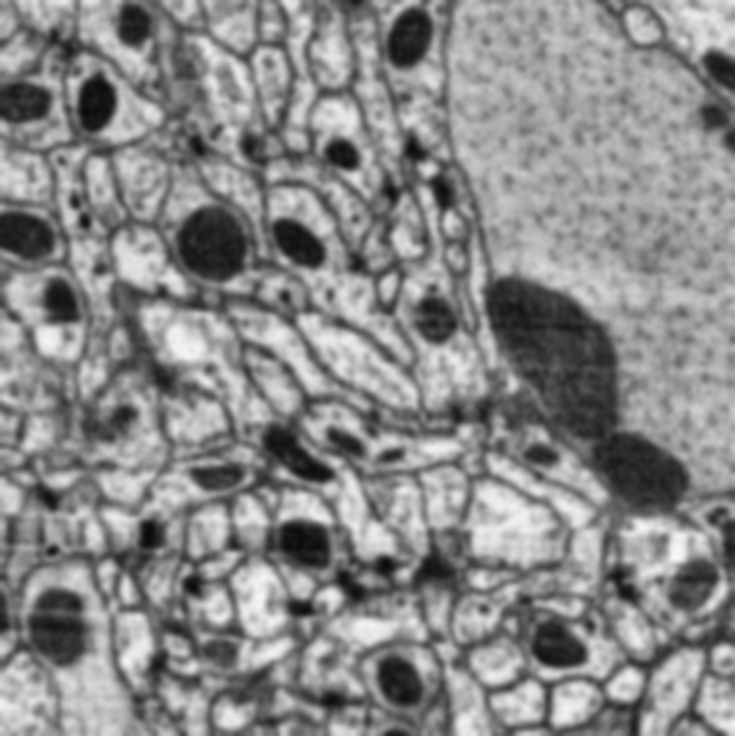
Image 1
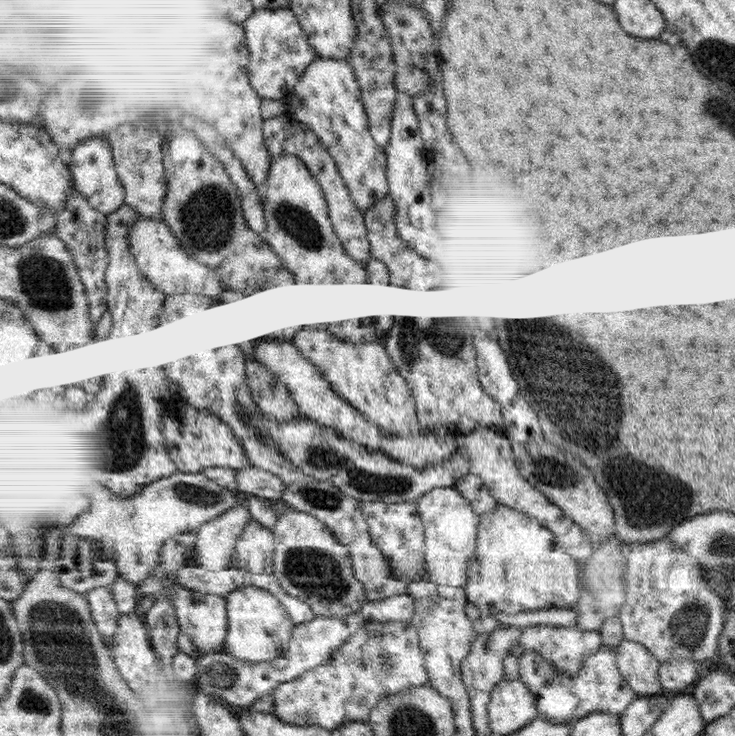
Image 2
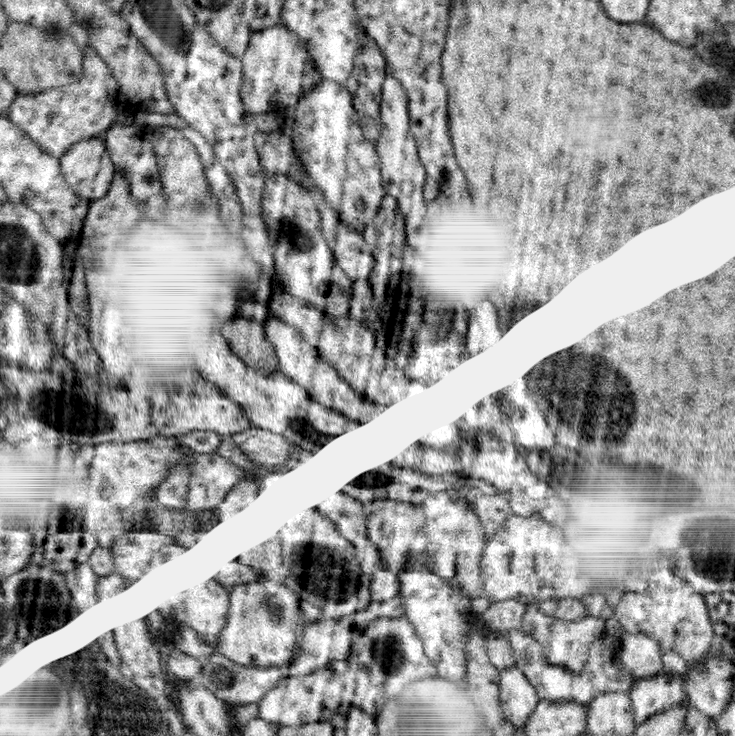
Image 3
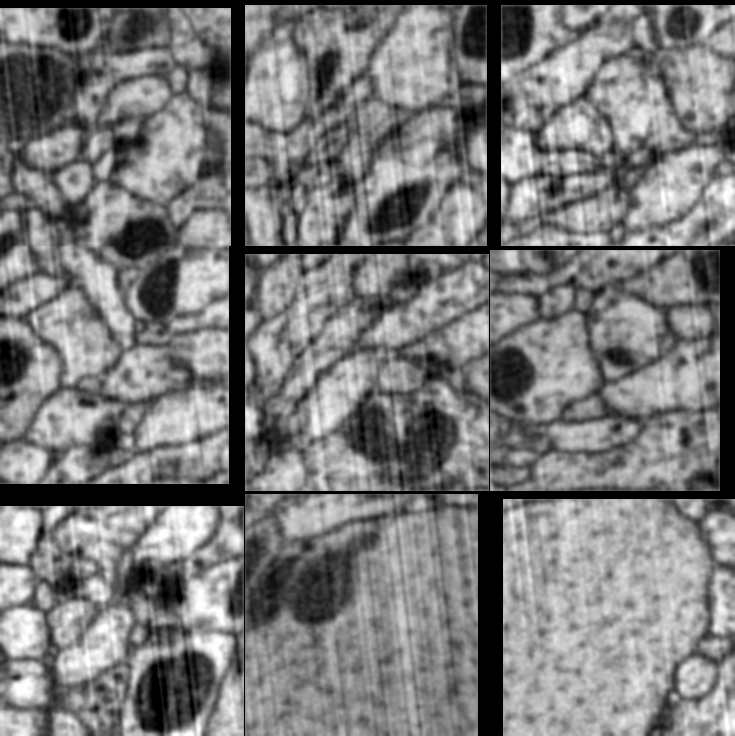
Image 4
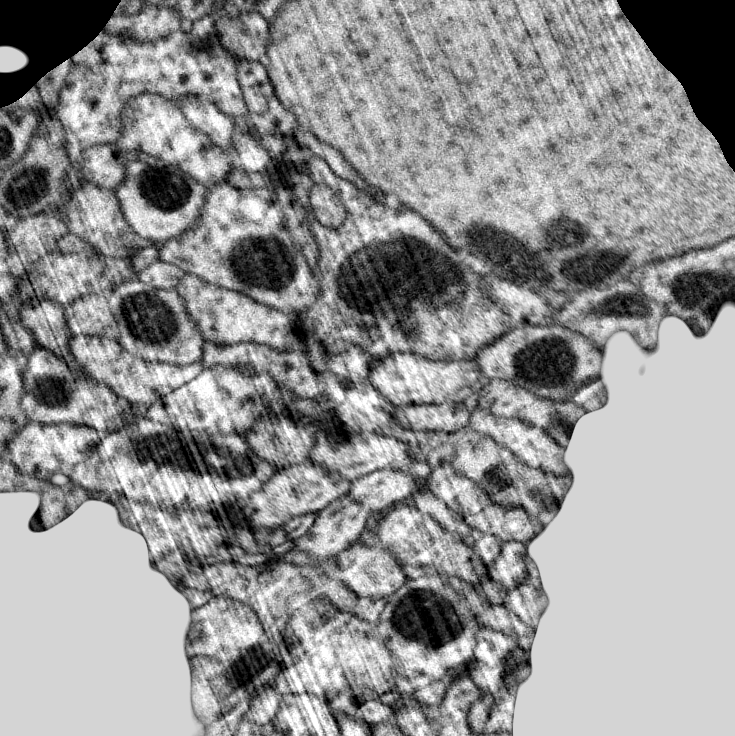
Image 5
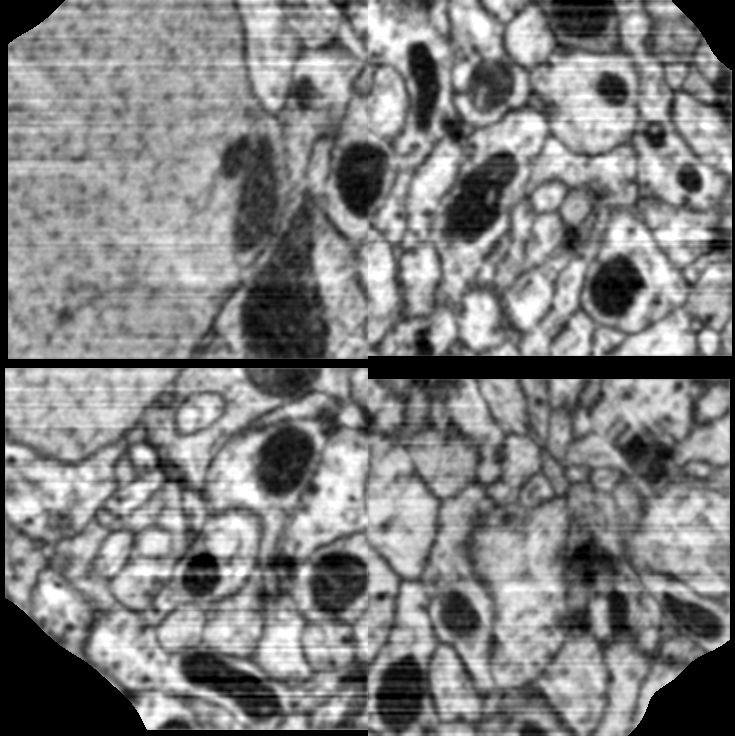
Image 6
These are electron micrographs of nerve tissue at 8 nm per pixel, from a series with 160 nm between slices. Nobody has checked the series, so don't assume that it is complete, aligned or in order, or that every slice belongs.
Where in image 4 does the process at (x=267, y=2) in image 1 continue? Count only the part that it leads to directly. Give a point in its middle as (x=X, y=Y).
(x=687, y=324)

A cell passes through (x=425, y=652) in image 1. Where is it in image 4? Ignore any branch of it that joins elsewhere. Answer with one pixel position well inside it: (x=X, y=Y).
(x=0, y=386)

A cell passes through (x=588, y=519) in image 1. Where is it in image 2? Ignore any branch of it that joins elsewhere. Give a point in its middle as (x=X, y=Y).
(x=492, y=456)

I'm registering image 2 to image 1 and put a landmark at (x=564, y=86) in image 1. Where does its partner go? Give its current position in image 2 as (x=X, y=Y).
(x=560, y=69)

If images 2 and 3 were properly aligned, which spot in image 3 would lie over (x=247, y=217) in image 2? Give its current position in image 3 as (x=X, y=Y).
(x=237, y=217)

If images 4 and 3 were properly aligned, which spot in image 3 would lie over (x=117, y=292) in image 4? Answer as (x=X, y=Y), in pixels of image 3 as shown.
(x=336, y=629)

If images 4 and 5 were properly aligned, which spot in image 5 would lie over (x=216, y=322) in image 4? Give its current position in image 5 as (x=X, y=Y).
(x=434, y=491)

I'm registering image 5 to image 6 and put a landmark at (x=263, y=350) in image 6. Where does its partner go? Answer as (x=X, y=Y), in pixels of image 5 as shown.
(x=381, y=257)

